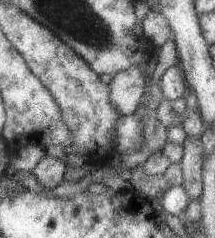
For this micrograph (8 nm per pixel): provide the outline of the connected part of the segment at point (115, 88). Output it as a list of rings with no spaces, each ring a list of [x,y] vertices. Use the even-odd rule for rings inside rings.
[[[130,65],[110,81],[110,103],[116,107],[120,116],[135,114],[146,89],[146,76],[142,69]]]

